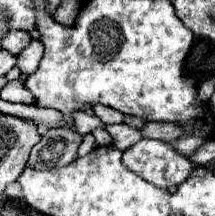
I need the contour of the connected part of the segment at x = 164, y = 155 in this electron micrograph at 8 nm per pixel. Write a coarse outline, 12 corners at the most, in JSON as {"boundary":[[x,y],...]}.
{"boundary":[[146,138],[122,152],[122,164],[164,190],[192,170],[168,142]]}

